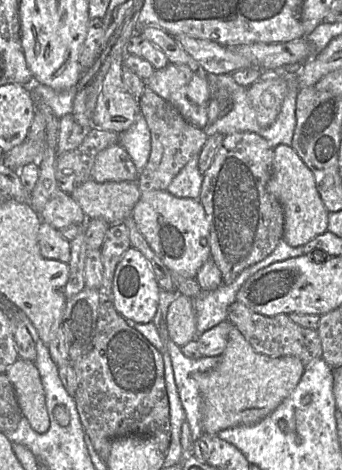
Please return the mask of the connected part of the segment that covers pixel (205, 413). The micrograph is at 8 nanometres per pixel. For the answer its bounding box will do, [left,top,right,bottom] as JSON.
[200,326,304,434]

